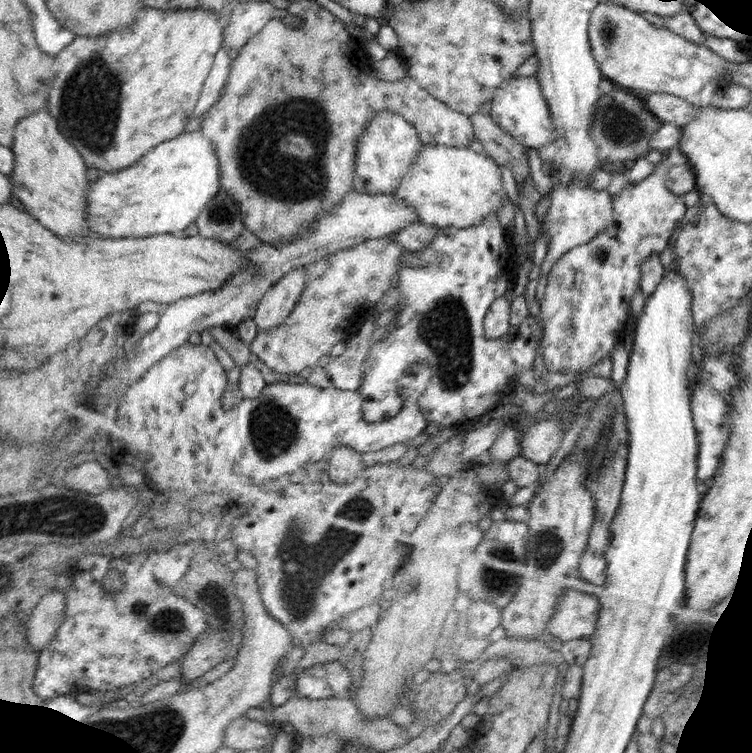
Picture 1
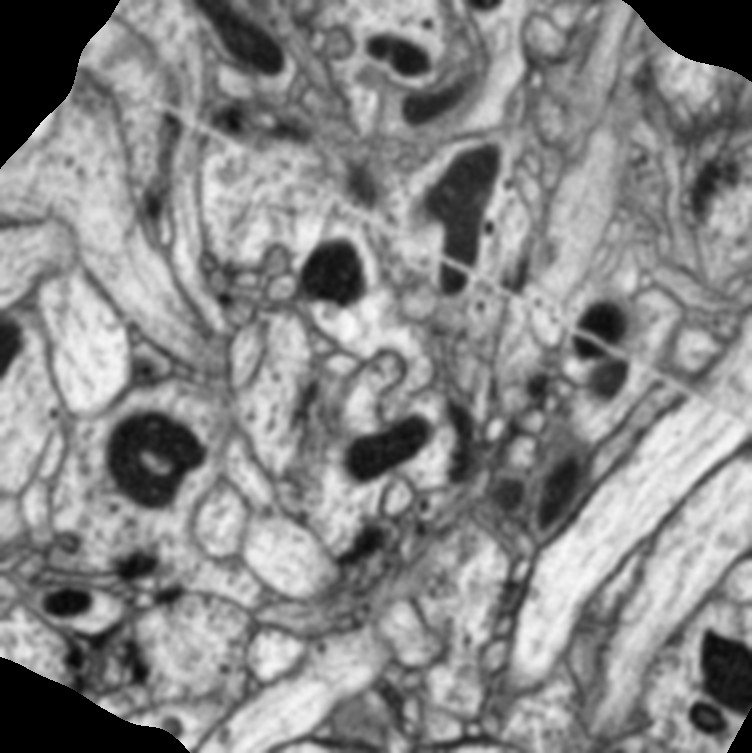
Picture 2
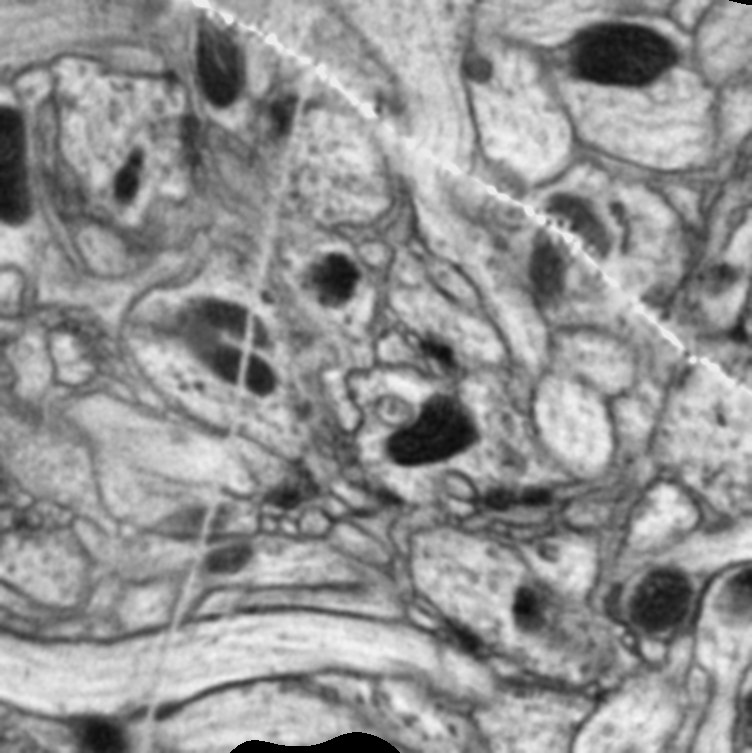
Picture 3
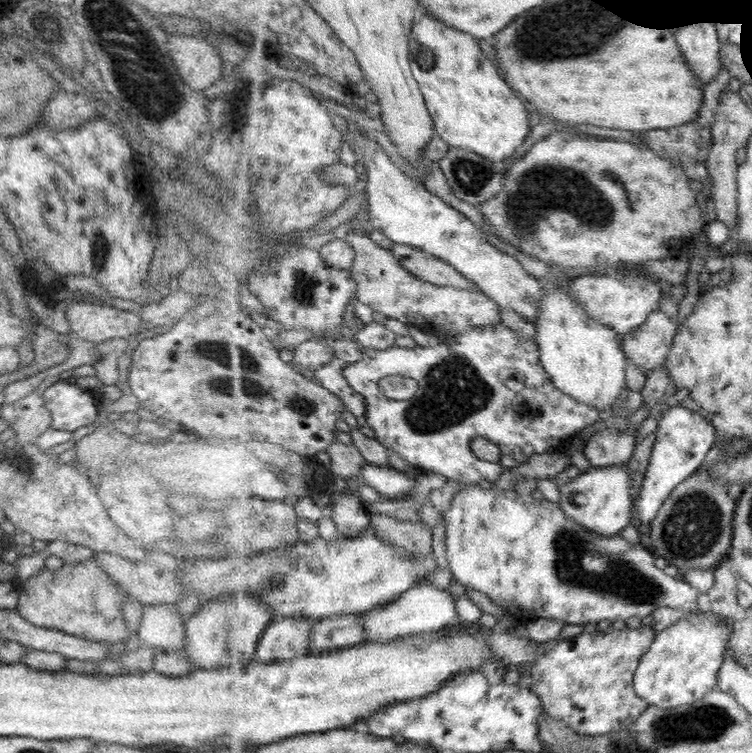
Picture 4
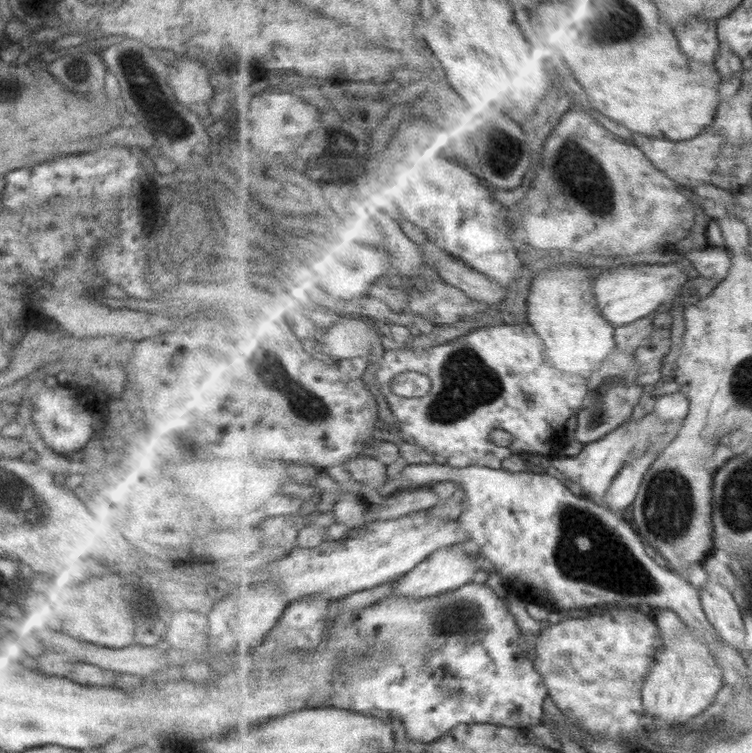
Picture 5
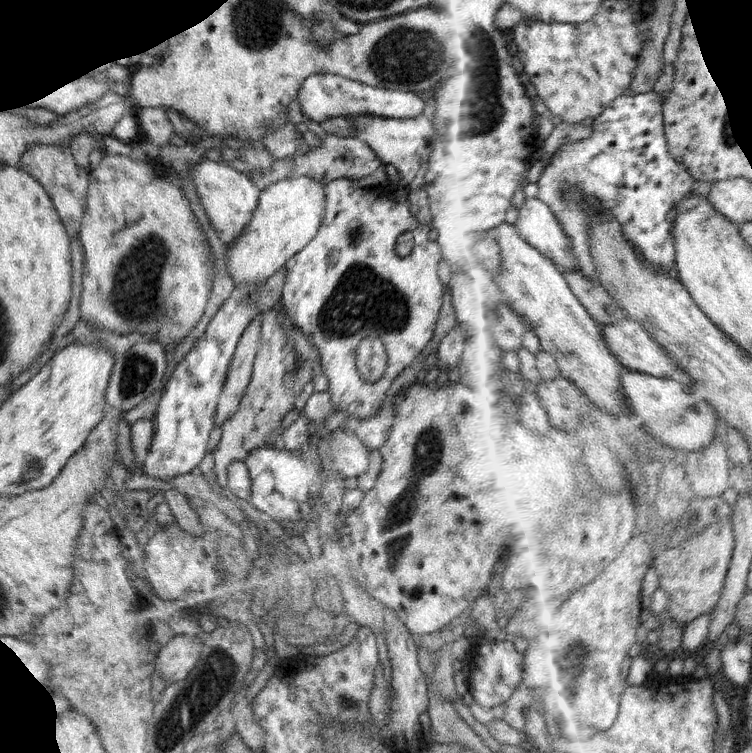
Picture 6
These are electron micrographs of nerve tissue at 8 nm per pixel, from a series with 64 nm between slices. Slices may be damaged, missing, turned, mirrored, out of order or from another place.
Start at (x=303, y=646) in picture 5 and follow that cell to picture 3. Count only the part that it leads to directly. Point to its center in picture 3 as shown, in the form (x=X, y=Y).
(x=218, y=603)

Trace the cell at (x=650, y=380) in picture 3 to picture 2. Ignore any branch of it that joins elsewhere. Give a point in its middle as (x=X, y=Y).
(x=128, y=491)

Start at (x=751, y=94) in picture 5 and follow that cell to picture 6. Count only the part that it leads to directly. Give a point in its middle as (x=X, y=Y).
(x=238, y=53)

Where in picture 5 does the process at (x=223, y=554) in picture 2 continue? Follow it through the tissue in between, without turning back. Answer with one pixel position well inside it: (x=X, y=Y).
(x=632, y=293)

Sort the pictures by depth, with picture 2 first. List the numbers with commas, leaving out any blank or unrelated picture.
2, 1, 3, 4, 6, 5

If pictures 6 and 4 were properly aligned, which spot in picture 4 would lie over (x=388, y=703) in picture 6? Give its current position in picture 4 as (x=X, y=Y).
(x=90, y=296)

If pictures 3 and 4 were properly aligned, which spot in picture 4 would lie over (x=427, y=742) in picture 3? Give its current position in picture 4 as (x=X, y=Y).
(x=494, y=736)

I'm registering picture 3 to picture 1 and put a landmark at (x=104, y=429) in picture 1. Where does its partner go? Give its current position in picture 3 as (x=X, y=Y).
(x=300, y=91)

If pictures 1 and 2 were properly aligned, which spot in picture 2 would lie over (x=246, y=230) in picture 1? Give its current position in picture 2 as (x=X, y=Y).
(x=173, y=378)

